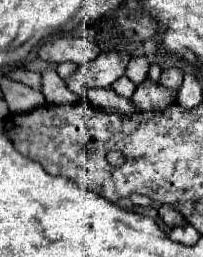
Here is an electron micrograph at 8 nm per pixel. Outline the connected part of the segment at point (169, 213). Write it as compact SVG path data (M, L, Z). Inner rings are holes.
M160 206L158 212L160 212L160 218L164 220L164 224L168 224L170 228L176 228L176 226L184 226L184 224L186 224L186 220L182 218L182 214L178 214L178 212L176 212L174 208L170 208L170 206Z

